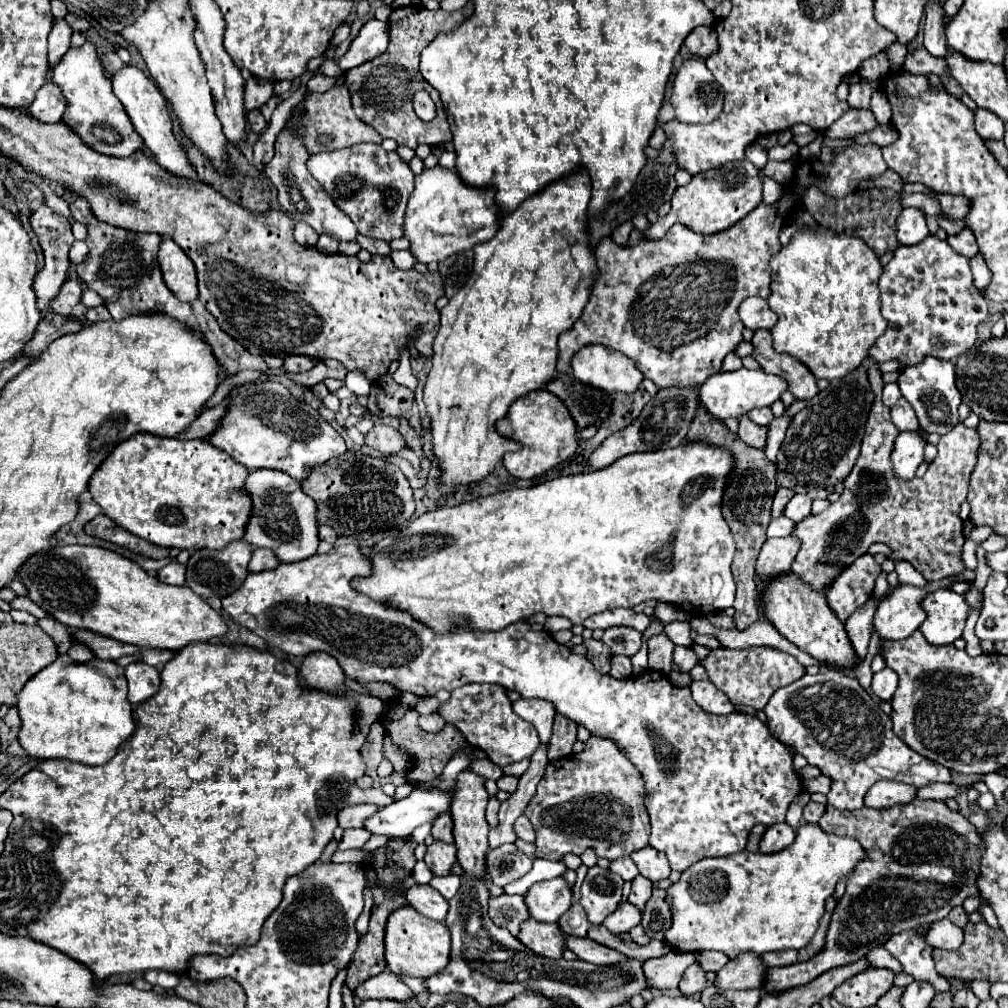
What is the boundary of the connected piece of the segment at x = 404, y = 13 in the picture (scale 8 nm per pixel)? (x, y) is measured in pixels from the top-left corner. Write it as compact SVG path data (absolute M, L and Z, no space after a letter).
M467 2L465 4L465 12L457 10L457 12L445 12L441 8L437 10L427 10L419 4L411 4L411 6L403 6L403 8L395 8L389 16L389 48L379 54L377 58L351 68L345 74L345 84L351 92L351 102L355 110L365 110L361 112L363 120L367 124L371 124L383 138L393 138L397 140L397 144L405 144L409 148L417 148L419 144L429 144L429 146L439 146L451 140L451 128L443 110L443 104L439 100L439 92L433 90L433 100L437 104L437 116L431 122L423 122L417 118L417 114L413 112L413 104L411 104L411 96L413 96L413 88L417 88L415 80L421 78L419 74L419 56L423 52L423 48L427 48L431 44L431 40L435 40L437 34L453 30L459 26L459 22L467 20L473 14L473 4Z

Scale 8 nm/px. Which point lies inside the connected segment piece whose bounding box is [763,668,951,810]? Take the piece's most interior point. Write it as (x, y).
(829, 718)

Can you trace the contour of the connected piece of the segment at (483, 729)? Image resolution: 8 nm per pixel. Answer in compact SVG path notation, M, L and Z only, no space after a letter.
M471 684L451 692L451 700L445 702L438 710L447 724L453 724L461 730L465 740L473 746L483 750L495 764L507 766L511 762L519 762L523 758L531 758L531 754L539 746L537 730L511 712L511 702L505 694L503 686L487 686L487 684Z

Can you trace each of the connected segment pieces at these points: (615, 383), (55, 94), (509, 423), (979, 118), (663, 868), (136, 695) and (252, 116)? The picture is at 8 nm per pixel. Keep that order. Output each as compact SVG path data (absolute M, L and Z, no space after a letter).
M583 346L571 358L571 370L577 380L593 384L607 392L635 392L643 380L637 366L625 356L607 346Z
M47 82L37 90L37 96L29 106L29 114L41 122L59 122L63 118L65 106L67 102L59 86L55 86L53 82Z
M533 390L531 394L517 398L509 406L507 418L501 418L499 422L495 422L495 428L505 438L511 438L521 444L521 450L503 456L503 466L509 470L509 474L523 478L523 480L541 476L545 470L565 462L569 456L575 454L577 444L579 444L577 426L573 418L569 416L563 402L547 390Z
M977 108L975 112L975 130L983 140L1001 140L1003 138L1003 120L999 120L989 110Z
M645 846L637 852L631 854L633 862L637 864L641 876L649 878L651 882L659 882L663 878L669 878L671 874L671 868L669 868L669 862L667 862L667 856L651 846Z
M145 662L129 664L125 668L125 676L129 682L129 702L135 706L149 700L159 690L159 684L161 684L157 668Z
M251 110L249 114L247 114L247 122L249 122L249 128L255 132L255 134L259 134L267 124L265 124L265 118L263 118L263 114L259 112L259 110Z

